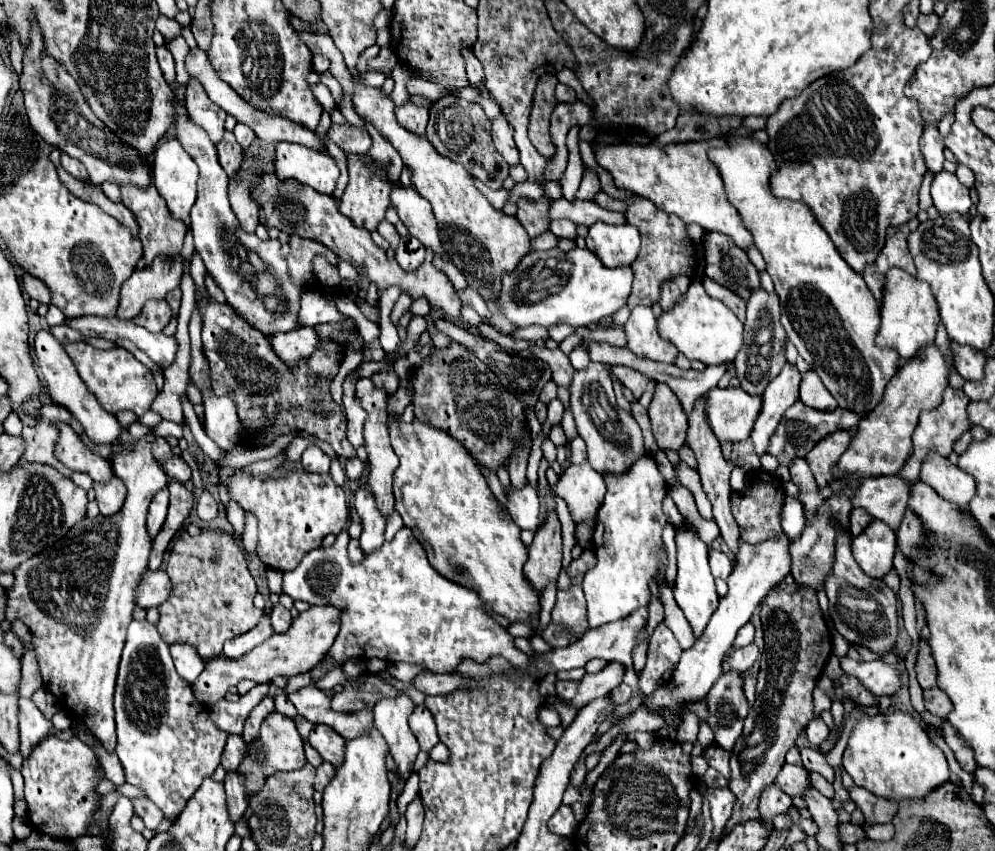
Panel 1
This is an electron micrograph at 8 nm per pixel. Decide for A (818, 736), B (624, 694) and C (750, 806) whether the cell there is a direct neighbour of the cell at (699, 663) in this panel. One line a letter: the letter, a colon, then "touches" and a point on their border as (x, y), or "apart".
A: apart
B: apart
C: touches (771, 589)

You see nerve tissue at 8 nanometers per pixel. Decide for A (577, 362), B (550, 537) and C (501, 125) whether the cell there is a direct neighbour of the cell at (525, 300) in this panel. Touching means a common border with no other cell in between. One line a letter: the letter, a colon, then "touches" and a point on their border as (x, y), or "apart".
A: apart
B: apart
C: apart

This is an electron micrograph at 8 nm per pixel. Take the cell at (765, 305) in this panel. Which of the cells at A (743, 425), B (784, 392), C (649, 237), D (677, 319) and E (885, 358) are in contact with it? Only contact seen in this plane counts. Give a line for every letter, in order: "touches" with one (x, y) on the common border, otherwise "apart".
A: touches (748, 394)
B: touches (773, 378)
C: apart
D: touches (743, 341)
E: touches (780, 315)

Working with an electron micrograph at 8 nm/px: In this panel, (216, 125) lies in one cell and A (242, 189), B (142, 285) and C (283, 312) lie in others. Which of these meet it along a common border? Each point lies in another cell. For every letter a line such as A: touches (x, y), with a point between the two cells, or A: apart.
A: apart
B: apart
C: touches (197, 125)

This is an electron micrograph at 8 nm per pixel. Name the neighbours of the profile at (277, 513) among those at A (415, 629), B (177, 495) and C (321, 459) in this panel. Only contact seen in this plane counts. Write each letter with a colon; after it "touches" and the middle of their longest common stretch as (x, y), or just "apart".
A: touches (301, 560)
B: apart
C: touches (315, 472)

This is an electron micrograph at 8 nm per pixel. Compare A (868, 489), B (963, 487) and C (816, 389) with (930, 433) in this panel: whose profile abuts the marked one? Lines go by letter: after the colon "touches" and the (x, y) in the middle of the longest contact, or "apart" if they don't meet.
A: touches (903, 480)
B: touches (925, 459)
C: apart

